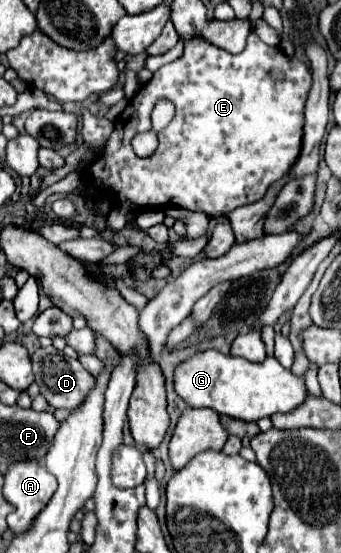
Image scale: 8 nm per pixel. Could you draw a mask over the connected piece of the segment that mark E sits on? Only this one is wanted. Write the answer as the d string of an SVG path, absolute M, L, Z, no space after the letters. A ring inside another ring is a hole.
M254 33L248 35L246 47L238 55L218 49L200 37L186 39L184 55L160 67L118 115L106 151L90 165L90 183L104 193L110 189L116 201L134 201L140 209L158 209L172 203L188 211L204 211L216 217L216 213L224 213L224 209L256 203L266 195L272 183L288 177L292 165L300 157L304 101L310 85L312 75L302 61L288 57L280 47L268 47ZM160 97L176 105L176 115L172 123L158 133L156 151L149 157L138 157L132 149L132 137L152 129L150 113Z

